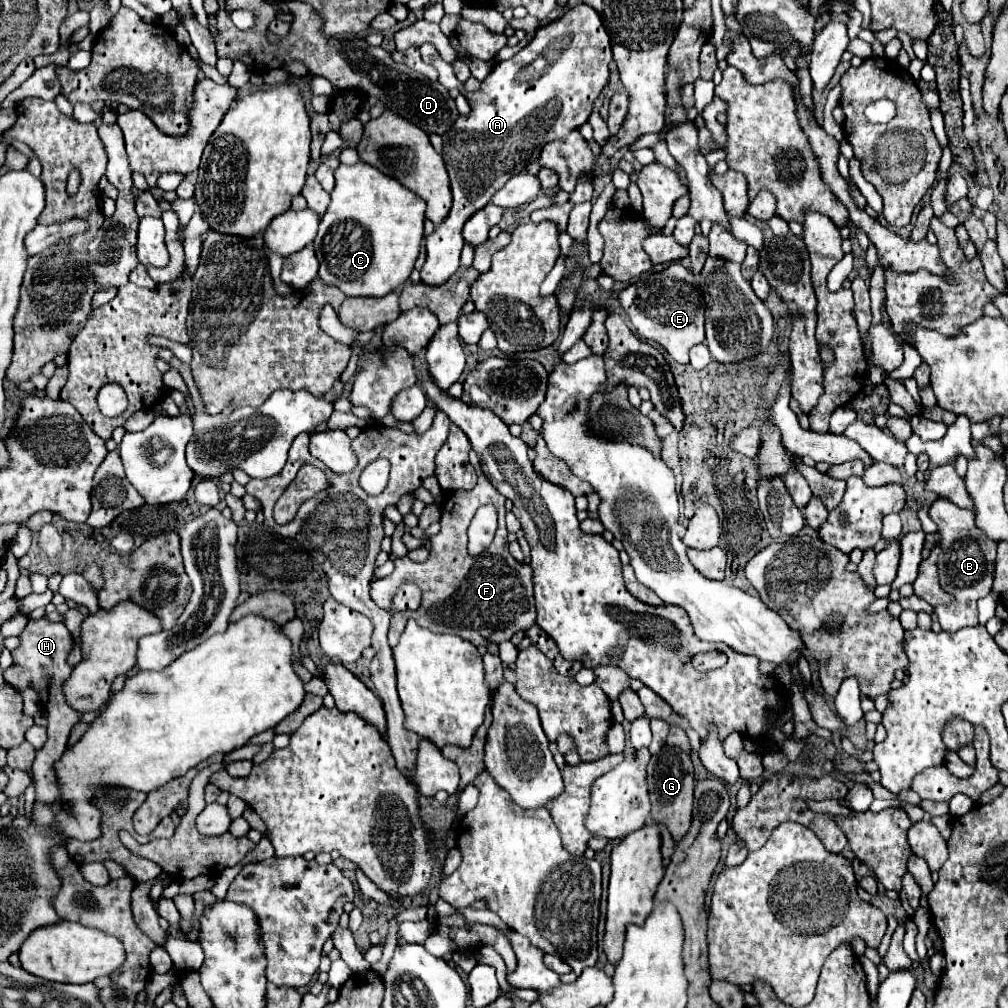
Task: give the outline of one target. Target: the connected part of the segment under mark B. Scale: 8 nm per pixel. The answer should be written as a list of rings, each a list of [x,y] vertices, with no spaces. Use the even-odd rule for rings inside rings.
[[[935,499],[929,509],[931,519],[937,523],[941,533],[941,557],[939,557],[939,573],[941,585],[945,591],[955,595],[953,605],[939,605],[935,609],[943,631],[959,631],[963,627],[975,627],[977,621],[977,601],[985,597],[993,587],[993,569],[995,569],[995,551],[997,543],[989,539],[977,525],[975,513],[971,509],[963,509],[945,499]]]

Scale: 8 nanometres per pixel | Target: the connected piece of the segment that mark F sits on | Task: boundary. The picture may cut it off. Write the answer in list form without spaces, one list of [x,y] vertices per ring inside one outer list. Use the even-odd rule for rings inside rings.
[[[469,453],[469,461],[477,471],[477,485],[469,491],[453,491],[441,505],[441,531],[431,537],[431,555],[425,563],[413,563],[409,557],[395,559],[395,571],[379,581],[371,583],[371,599],[389,609],[393,593],[401,581],[413,581],[423,589],[423,603],[417,611],[395,613],[389,629],[389,645],[395,647],[405,629],[405,621],[413,617],[421,627],[433,633],[451,633],[477,645],[489,641],[509,641],[517,631],[527,631],[535,623],[535,599],[533,599],[533,569],[527,563],[519,563],[509,553],[507,529],[505,529],[505,497],[499,495],[487,477],[479,469],[479,457]],[[481,505],[495,505],[499,515],[499,531],[495,541],[481,555],[471,557],[467,551],[467,527]]]

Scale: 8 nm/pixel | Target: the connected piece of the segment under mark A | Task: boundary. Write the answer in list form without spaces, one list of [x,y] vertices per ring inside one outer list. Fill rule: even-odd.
[[[585,3],[575,5],[561,19],[537,29],[533,41],[521,49],[515,57],[499,61],[491,75],[481,83],[481,89],[467,95],[471,105],[469,117],[459,117],[447,135],[443,135],[443,161],[451,179],[453,205],[441,225],[425,237],[427,261],[421,269],[421,281],[427,285],[445,283],[459,269],[459,255],[463,249],[463,225],[465,221],[485,207],[493,193],[501,189],[513,175],[525,171],[525,167],[537,159],[537,153],[549,141],[569,135],[573,129],[587,123],[595,97],[601,93],[609,79],[611,45],[603,29],[601,17]]]

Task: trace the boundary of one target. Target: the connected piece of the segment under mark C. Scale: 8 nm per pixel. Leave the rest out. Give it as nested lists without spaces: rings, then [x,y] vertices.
[[[359,161],[355,165],[339,165],[335,169],[335,189],[331,191],[331,203],[329,203],[329,209],[325,211],[323,219],[321,219],[321,225],[319,225],[319,233],[313,241],[313,247],[315,247],[315,253],[317,253],[317,259],[319,259],[319,277],[329,281],[329,285],[337,285],[347,297],[383,297],[391,291],[395,291],[399,285],[403,285],[411,271],[413,271],[413,265],[415,265],[415,259],[419,255],[419,249],[421,249],[421,241],[423,241],[423,219],[425,219],[425,201],[421,197],[417,197],[413,191],[409,191],[405,185],[401,185],[399,181],[395,181],[393,177],[389,175],[383,175],[379,169]]]

